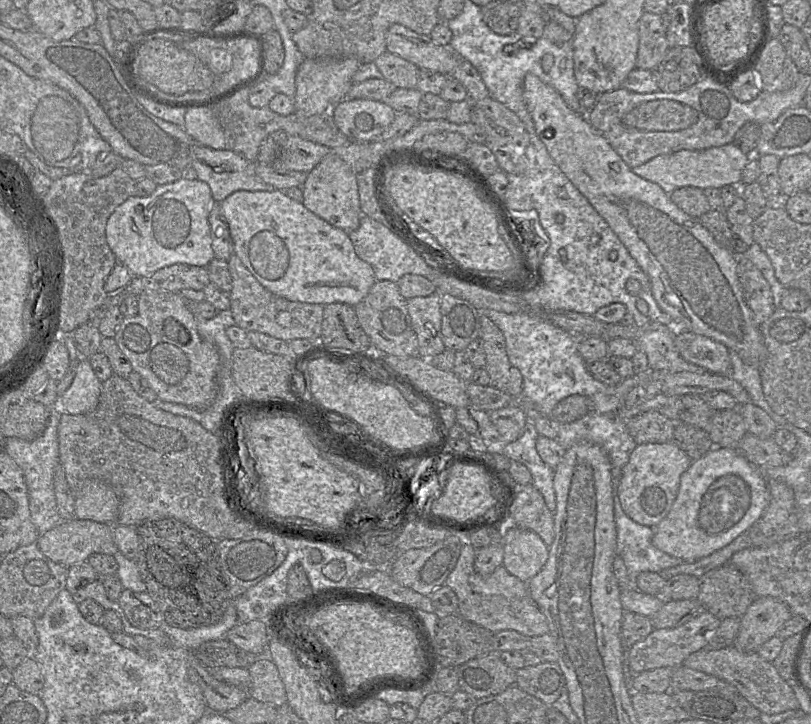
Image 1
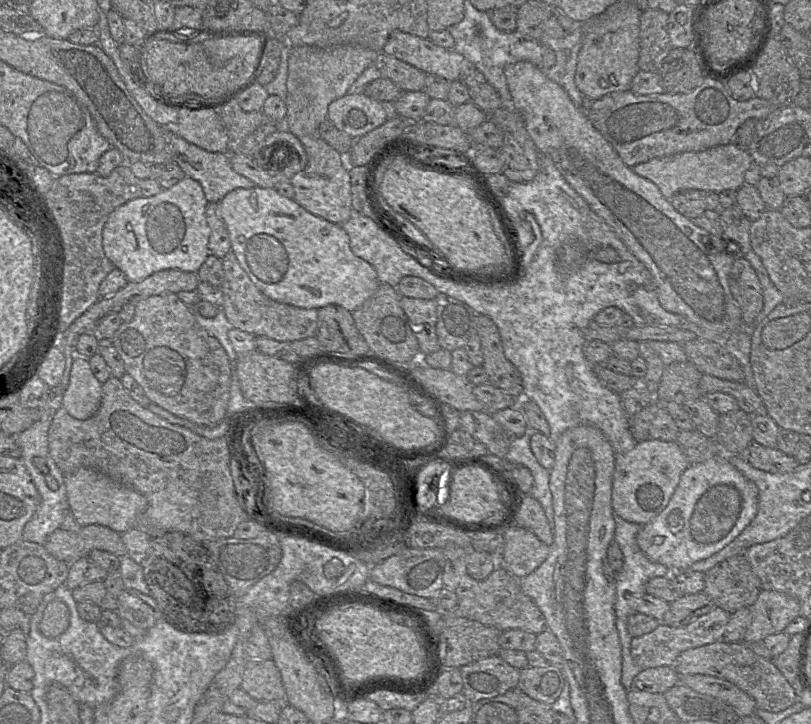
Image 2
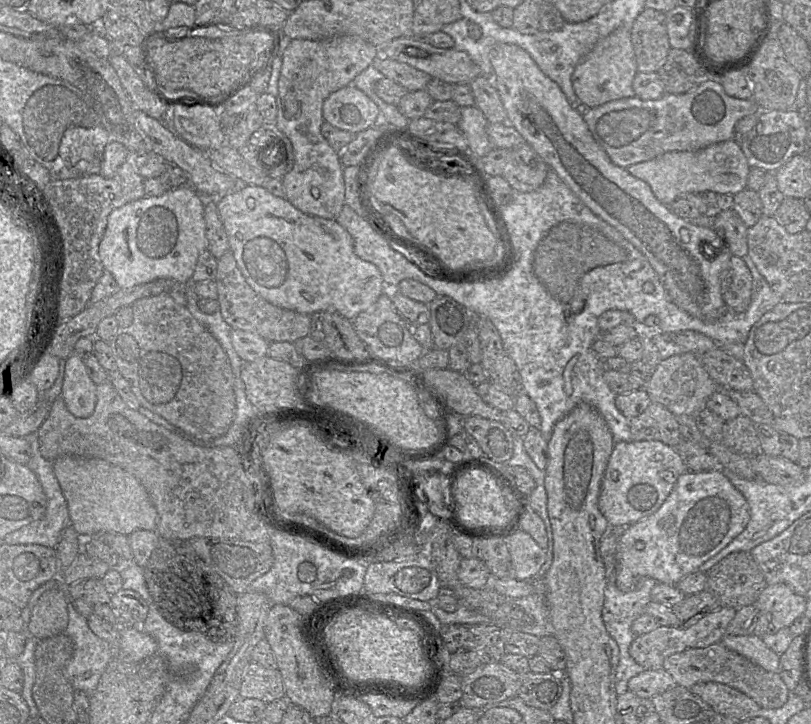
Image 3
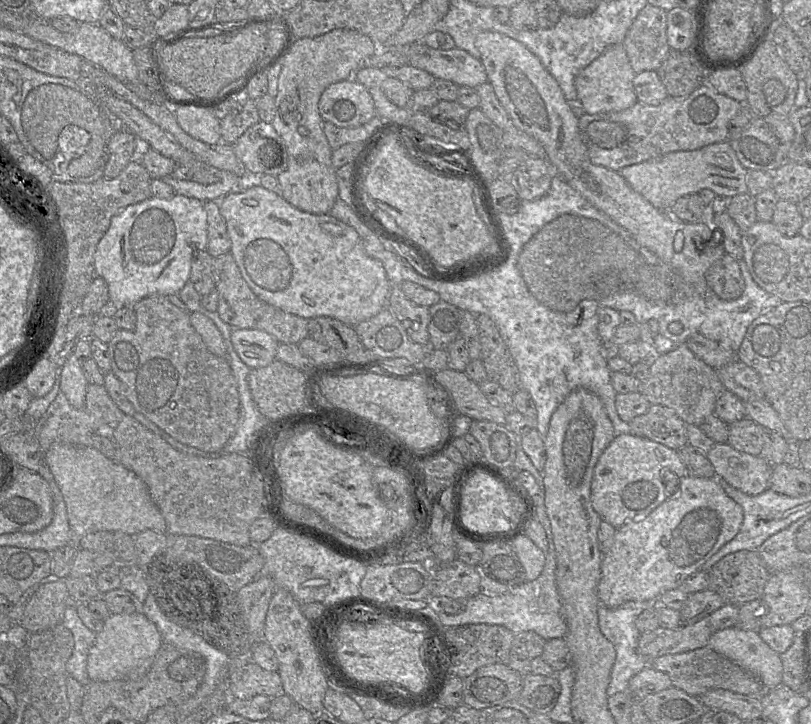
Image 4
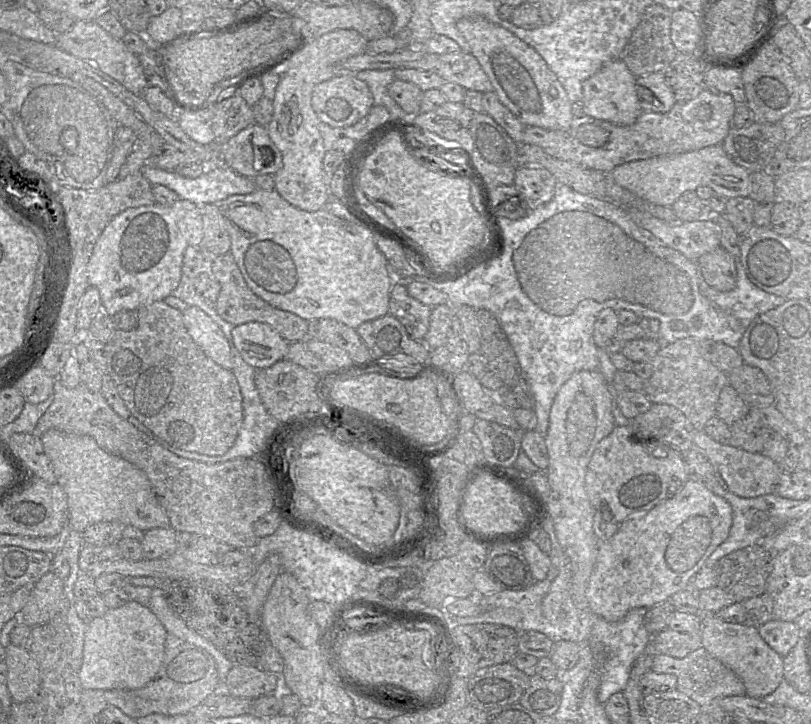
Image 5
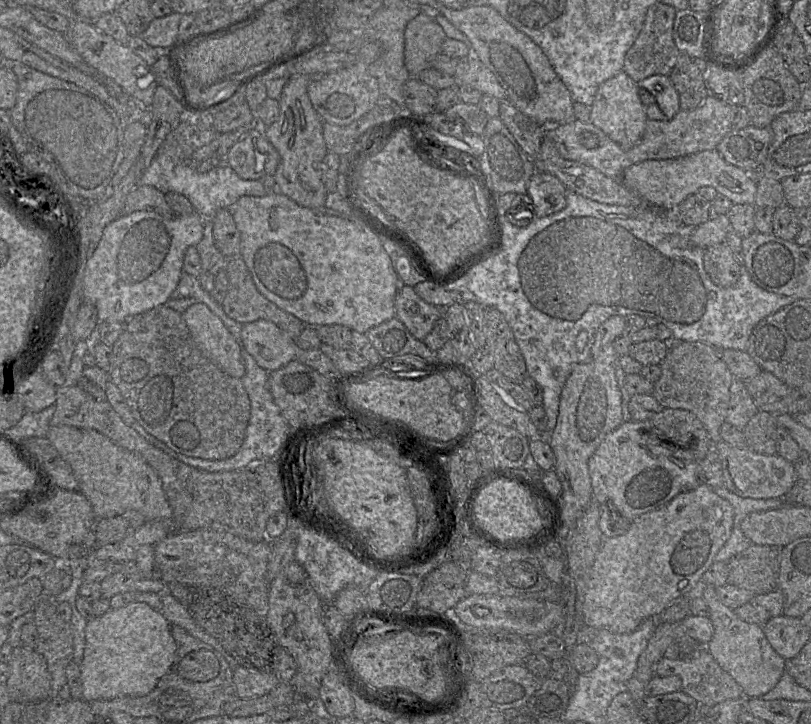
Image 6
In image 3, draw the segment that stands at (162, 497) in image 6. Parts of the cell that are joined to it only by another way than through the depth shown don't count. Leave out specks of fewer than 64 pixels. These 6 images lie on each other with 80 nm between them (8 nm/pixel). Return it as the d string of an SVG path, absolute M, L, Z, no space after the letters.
M63 455L53 461L54 474L66 499L70 525L83 539L103 532L129 536L137 530L156 531L157 511L146 489L129 472L99 458Z

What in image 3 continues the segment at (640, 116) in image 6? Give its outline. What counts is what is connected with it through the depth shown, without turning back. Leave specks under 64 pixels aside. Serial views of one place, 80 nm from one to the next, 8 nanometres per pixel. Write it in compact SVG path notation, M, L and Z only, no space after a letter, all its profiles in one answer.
M617 28L600 39L575 67L571 78L572 86L579 102L585 108L594 108L634 95L632 83L637 73L637 64L630 31L628 28Z

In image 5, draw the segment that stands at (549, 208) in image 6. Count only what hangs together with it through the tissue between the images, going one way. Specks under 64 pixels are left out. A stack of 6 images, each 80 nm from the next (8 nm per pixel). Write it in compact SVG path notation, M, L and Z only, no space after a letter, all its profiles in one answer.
M524 166L517 168L513 185L520 193L520 203L535 209L553 198L557 180L543 167Z

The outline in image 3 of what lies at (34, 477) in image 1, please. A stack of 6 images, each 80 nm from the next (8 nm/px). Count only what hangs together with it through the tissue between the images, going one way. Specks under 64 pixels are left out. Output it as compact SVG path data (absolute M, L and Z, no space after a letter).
M37 431L25 436L31 444L32 457L27 463L27 466L36 474L44 494L46 496L46 510L44 516L29 525L26 525L8 535L2 540L2 544L7 545L25 545L37 544L45 547L55 548L59 542L62 532L70 525L70 517L68 506L63 492L60 488L59 482L54 474L53 462L45 459L41 452Z

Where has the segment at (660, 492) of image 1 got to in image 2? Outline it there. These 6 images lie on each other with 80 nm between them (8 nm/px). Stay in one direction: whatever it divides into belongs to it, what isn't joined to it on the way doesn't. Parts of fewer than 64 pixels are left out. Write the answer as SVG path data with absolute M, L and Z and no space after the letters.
M647 440L637 442L624 454L615 454L611 505L613 512L630 523L644 525L667 506L682 473L690 465L676 441Z

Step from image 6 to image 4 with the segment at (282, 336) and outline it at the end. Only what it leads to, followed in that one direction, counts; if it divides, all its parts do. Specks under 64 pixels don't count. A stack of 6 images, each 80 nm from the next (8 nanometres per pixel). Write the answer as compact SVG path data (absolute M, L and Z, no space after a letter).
M234 329L231 339L235 351L250 369L269 365L276 359L280 344L271 334L258 329Z

